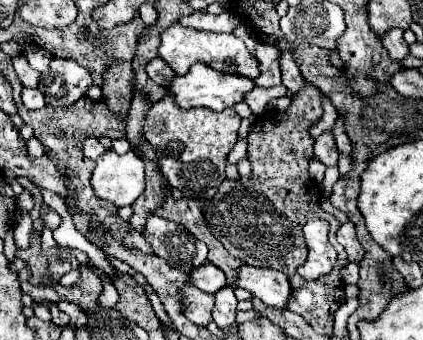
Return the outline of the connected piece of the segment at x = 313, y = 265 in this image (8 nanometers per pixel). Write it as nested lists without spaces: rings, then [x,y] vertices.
[[[323,219],[307,221],[303,227],[303,233],[307,239],[309,257],[307,257],[307,263],[299,267],[299,275],[305,279],[317,279],[321,275],[327,275],[337,261],[337,253],[327,239],[329,223]]]

